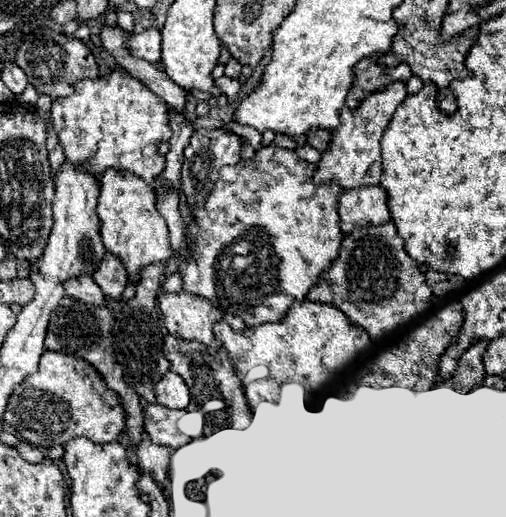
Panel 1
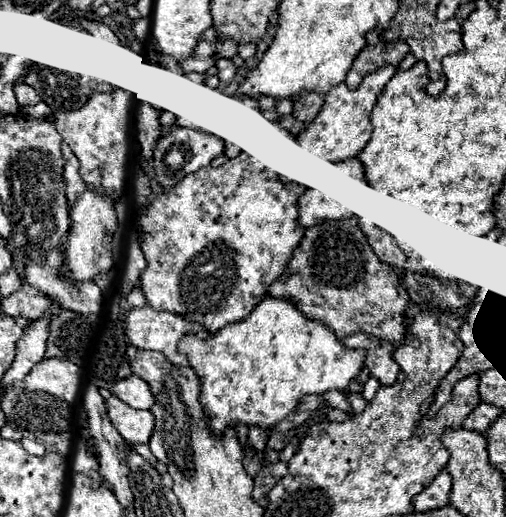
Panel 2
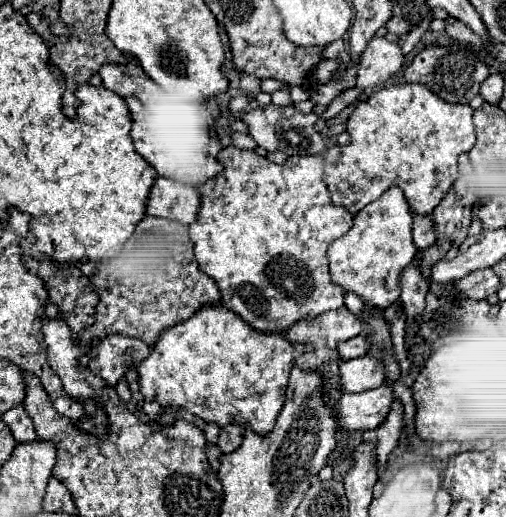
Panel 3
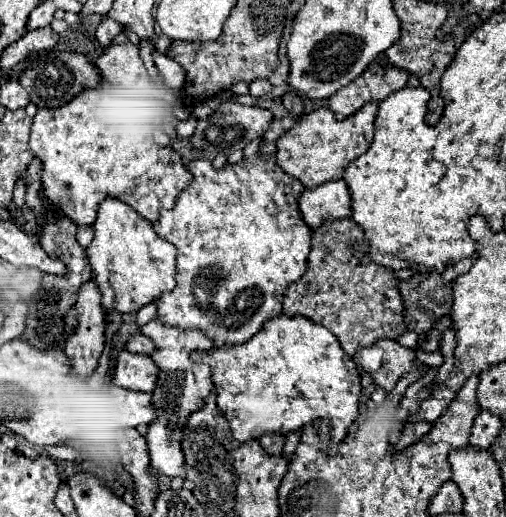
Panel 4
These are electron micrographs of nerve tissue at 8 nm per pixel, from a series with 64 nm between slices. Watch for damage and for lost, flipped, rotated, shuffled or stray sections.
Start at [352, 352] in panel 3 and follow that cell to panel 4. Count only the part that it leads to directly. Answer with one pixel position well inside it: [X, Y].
[139, 344]

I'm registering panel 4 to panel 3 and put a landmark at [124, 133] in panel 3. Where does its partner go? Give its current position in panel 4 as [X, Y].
[381, 133]

